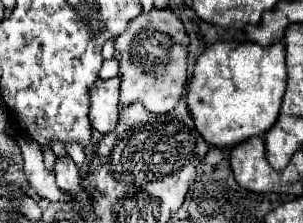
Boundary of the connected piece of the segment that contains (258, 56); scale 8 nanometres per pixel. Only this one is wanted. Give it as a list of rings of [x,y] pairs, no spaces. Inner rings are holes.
[[[255,42],[215,43],[197,59],[189,82],[187,106],[197,132],[211,148],[221,150],[231,150],[253,136],[265,136],[279,116],[285,80],[285,52],[281,44],[261,48]]]

